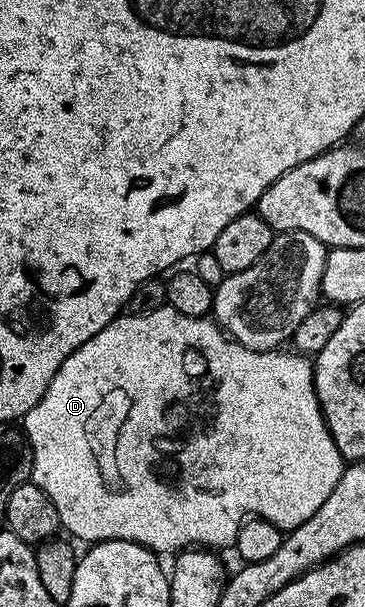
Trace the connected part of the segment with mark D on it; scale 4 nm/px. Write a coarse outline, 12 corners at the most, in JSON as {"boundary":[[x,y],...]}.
{"boundary":[[122,313],[25,414],[62,528],[154,553],[303,525],[312,362]]}

